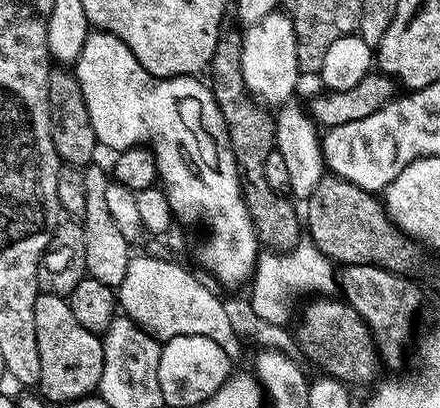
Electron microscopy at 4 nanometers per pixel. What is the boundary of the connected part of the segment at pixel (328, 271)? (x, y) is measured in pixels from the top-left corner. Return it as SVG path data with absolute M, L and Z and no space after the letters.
M303 238L294 248L280 254L275 250L267 250L258 257L253 283L250 285L252 295L249 301L257 314L271 323L286 325L291 312L283 301L283 288L292 288L295 292L315 292L311 294L327 294L337 284L336 265L310 239Z

